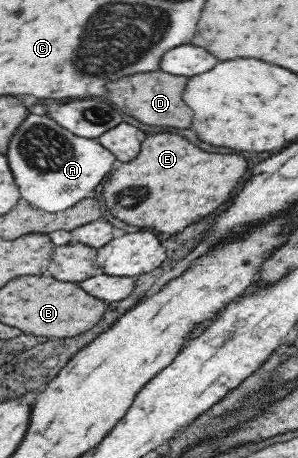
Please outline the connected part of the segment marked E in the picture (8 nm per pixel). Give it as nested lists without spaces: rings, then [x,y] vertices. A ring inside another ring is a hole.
[[[156,134],[156,136],[148,136],[148,140],[142,144],[140,156],[128,164],[122,164],[112,178],[103,186],[104,192],[100,192],[100,198],[104,198],[104,202],[122,222],[130,224],[130,226],[142,226],[142,228],[154,228],[166,234],[178,234],[182,230],[186,230],[190,224],[200,222],[202,218],[210,216],[212,212],[216,212],[224,202],[230,200],[232,192],[238,186],[238,180],[242,178],[242,174],[246,172],[246,160],[240,156],[222,156],[222,154],[208,154],[202,152],[200,148],[192,146],[186,138],[176,136],[176,134]],[[132,190],[146,190],[146,200],[142,200],[140,204],[134,204],[134,196],[136,192]]]

